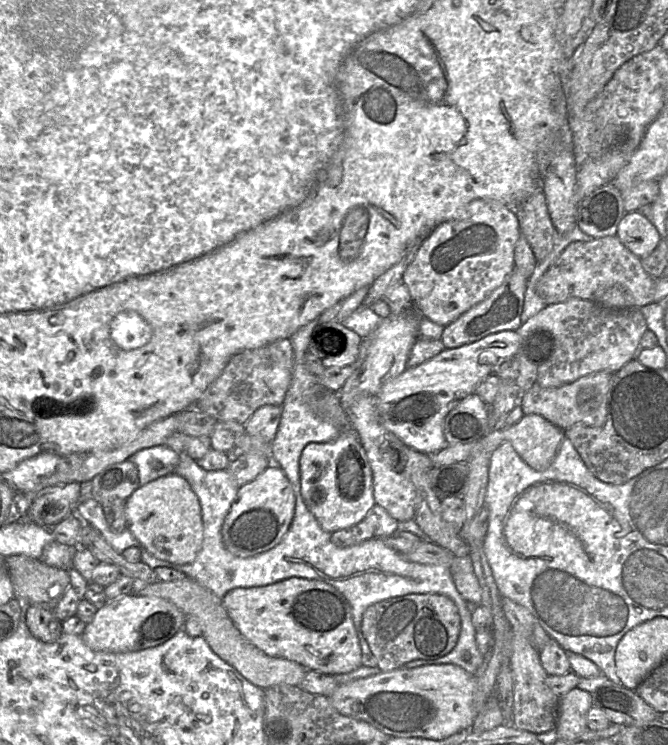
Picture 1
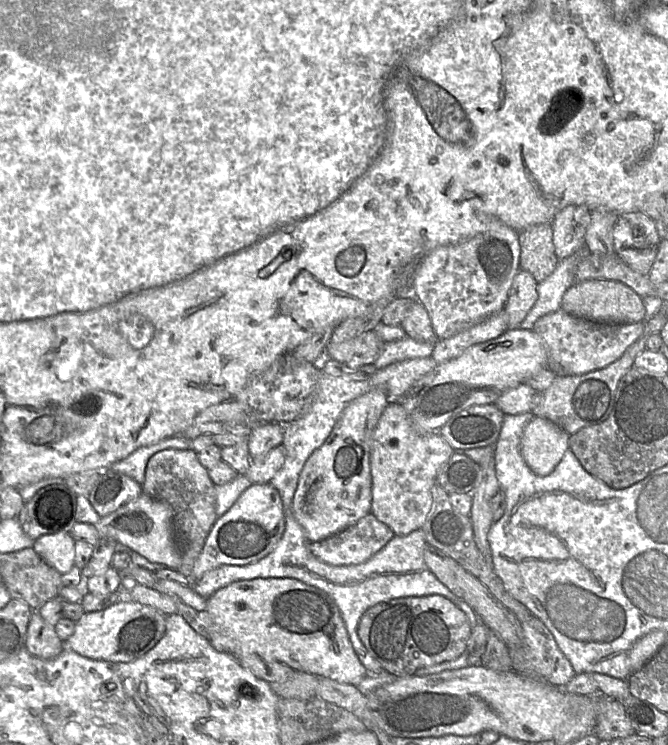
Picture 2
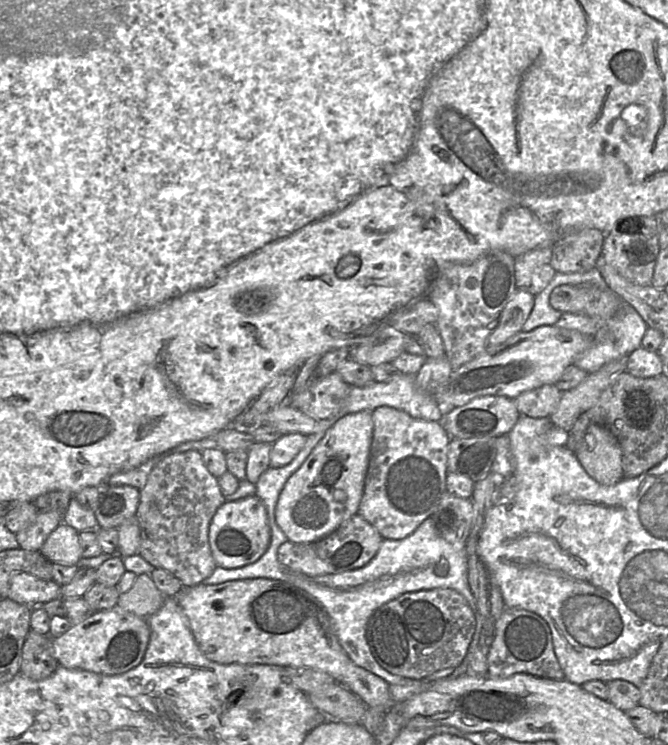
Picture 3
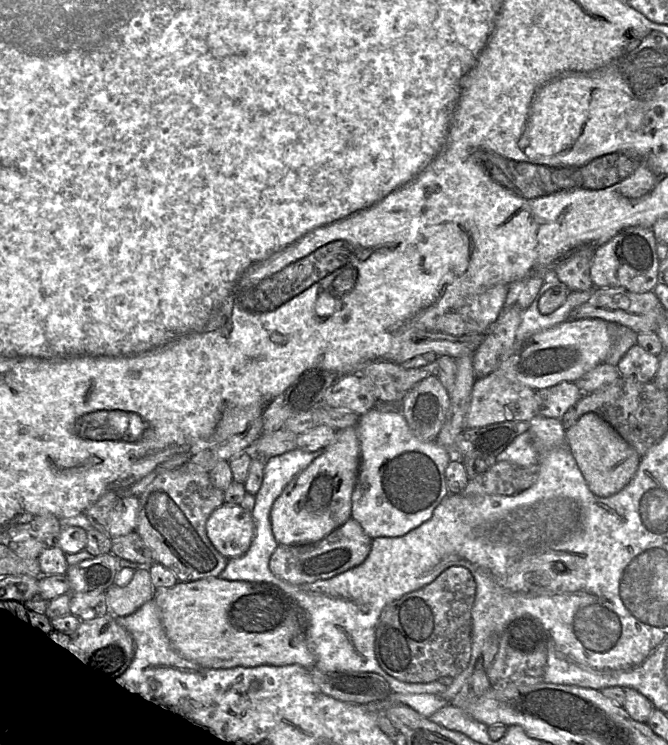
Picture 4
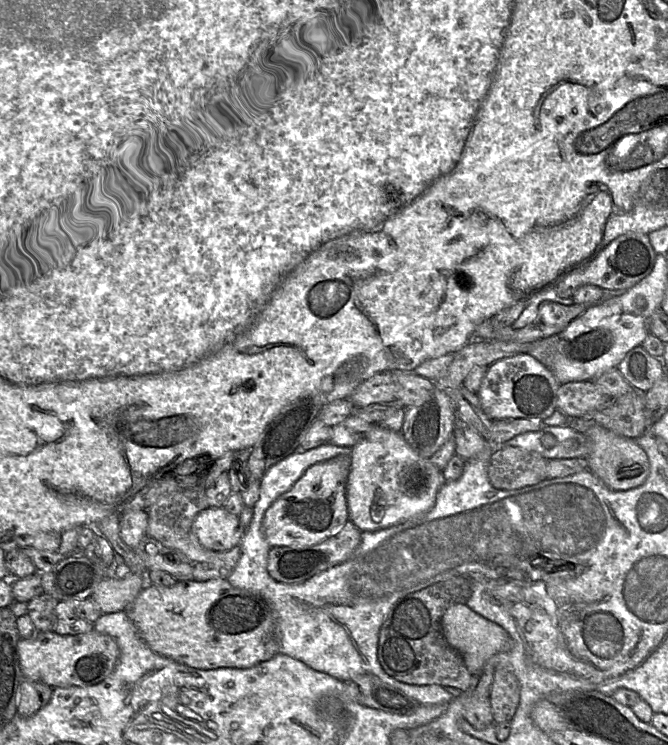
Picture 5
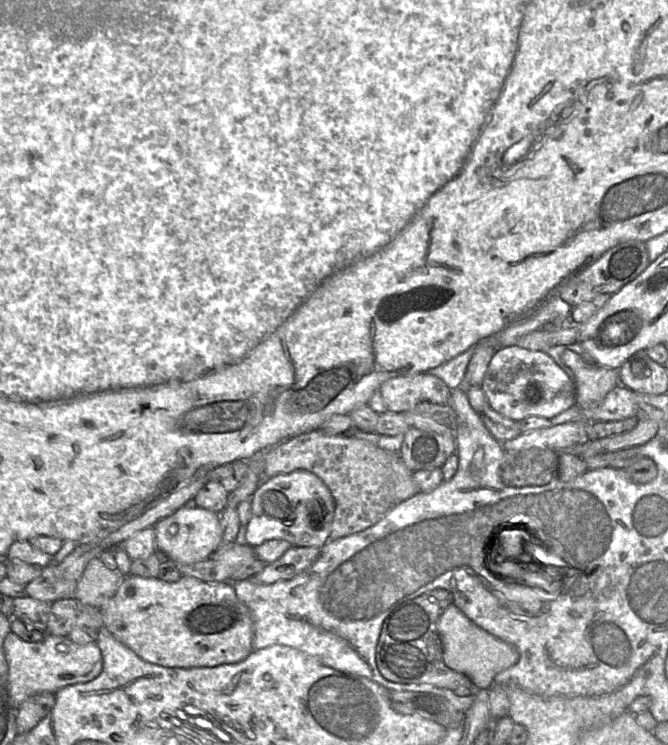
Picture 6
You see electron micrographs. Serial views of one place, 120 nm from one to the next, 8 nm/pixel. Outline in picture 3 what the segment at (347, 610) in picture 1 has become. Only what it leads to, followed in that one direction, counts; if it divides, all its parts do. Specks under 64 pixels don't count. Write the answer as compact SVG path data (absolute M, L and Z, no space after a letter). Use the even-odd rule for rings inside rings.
M268 578L230 580L220 584L200 583L184 588L175 597L189 628L205 657L219 664L271 665L305 667L323 671L357 695L368 708L385 715L396 704L389 684L357 666L345 653L323 607L301 589L284 581Z

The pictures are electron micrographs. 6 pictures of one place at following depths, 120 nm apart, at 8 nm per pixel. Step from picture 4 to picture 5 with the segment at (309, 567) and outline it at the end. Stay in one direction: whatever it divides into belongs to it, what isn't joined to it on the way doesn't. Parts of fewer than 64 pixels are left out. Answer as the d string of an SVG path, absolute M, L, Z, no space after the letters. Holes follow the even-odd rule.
M348 520L334 535L319 544L310 547L271 547L267 570L269 575L278 582L300 584L331 567L349 560L360 545L362 532Z

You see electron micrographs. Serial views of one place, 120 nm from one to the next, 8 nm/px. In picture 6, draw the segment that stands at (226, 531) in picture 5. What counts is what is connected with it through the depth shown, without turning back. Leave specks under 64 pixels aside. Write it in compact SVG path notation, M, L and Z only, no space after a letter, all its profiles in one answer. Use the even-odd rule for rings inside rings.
M187 504L175 512L160 519L155 525L156 550L165 559L176 564L193 564L206 559L222 543L223 531L220 523L220 514Z

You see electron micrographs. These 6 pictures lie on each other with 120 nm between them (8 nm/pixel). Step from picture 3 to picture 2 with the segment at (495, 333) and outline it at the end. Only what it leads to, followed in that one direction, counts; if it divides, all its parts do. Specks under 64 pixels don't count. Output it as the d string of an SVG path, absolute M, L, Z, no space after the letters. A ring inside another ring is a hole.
M520 269L514 276L504 311L508 316L507 330L516 329L535 304L537 282L527 271Z

